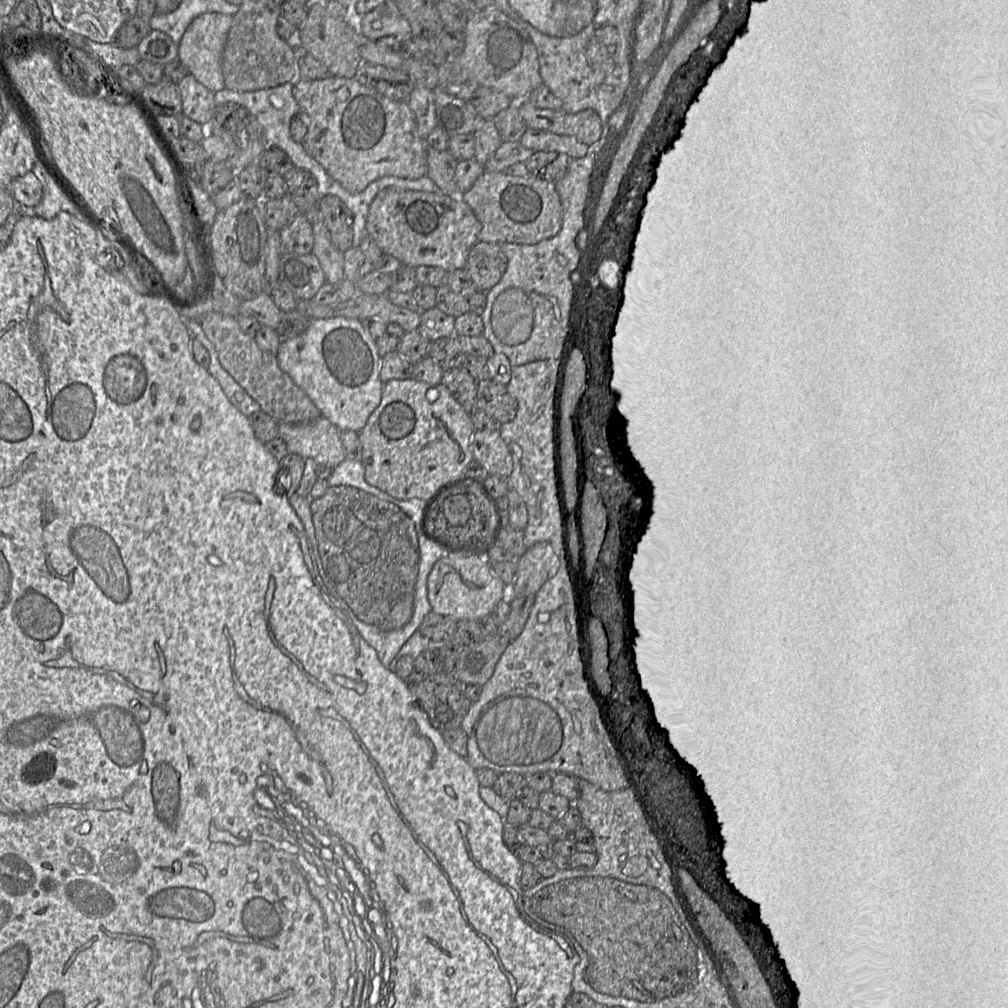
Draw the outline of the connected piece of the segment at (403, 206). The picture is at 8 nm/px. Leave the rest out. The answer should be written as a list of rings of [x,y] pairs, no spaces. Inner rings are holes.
[[[388,187],[380,191],[370,205],[366,222],[366,234],[371,236],[384,254],[395,257],[402,266],[438,267],[446,272],[463,270],[468,255],[479,241],[482,230],[480,221],[460,195],[446,195]]]

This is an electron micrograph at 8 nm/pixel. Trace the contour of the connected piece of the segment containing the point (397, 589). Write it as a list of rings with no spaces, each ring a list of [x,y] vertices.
[[[349,485],[329,486],[322,496],[311,499],[310,509],[323,574],[330,590],[349,606],[361,622],[379,626],[405,595],[413,593],[414,602],[419,546],[415,524],[405,511],[393,503]]]

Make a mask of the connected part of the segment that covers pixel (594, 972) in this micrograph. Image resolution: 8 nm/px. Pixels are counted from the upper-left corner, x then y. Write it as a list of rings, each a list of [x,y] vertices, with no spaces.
[[[610,877],[569,878],[547,885],[538,892],[534,887],[524,891],[523,909],[534,922],[539,916],[572,933],[588,956],[585,981],[598,993],[656,1002],[690,990],[698,983],[698,943],[703,950],[706,948],[693,927],[688,927],[682,910],[678,913],[670,899],[658,889]]]

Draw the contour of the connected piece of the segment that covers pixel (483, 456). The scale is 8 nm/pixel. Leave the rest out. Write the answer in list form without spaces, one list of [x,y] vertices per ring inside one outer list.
[[[475,431],[472,436],[472,456],[487,470],[489,476],[508,481],[513,470],[513,459],[499,431]]]

